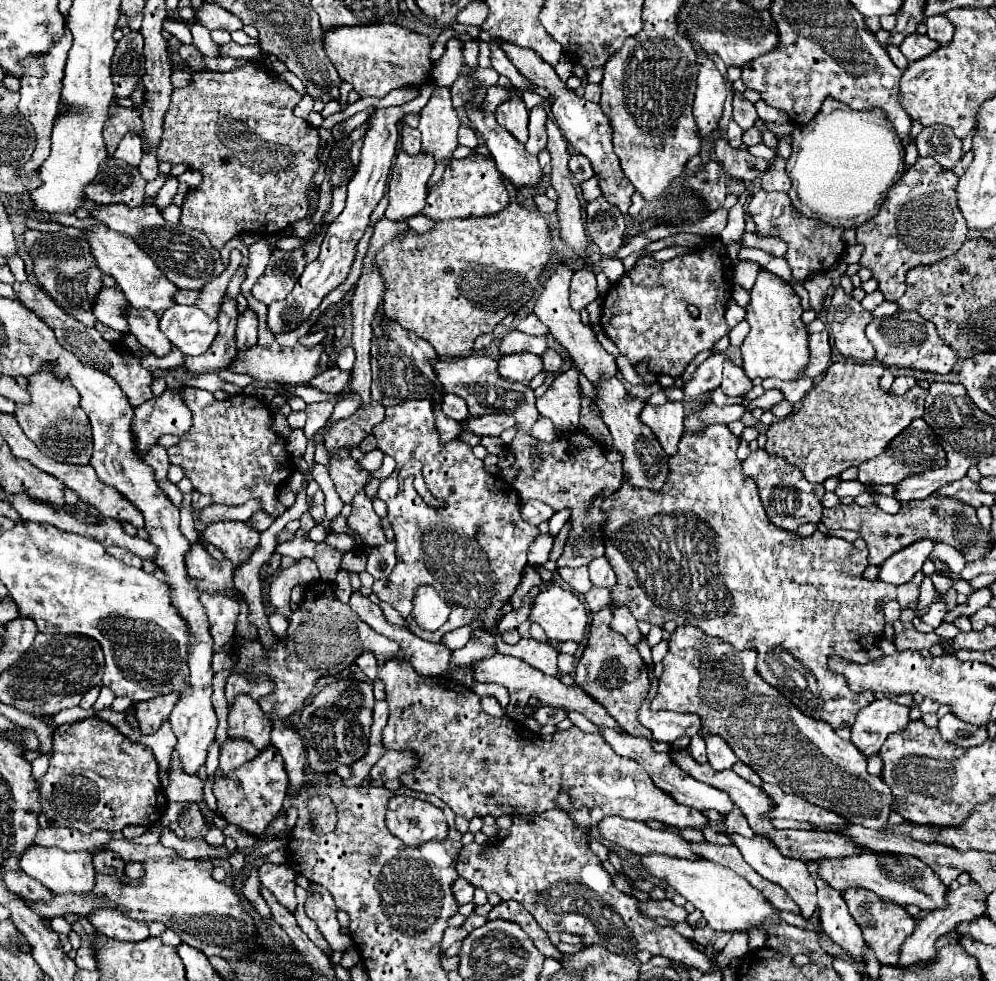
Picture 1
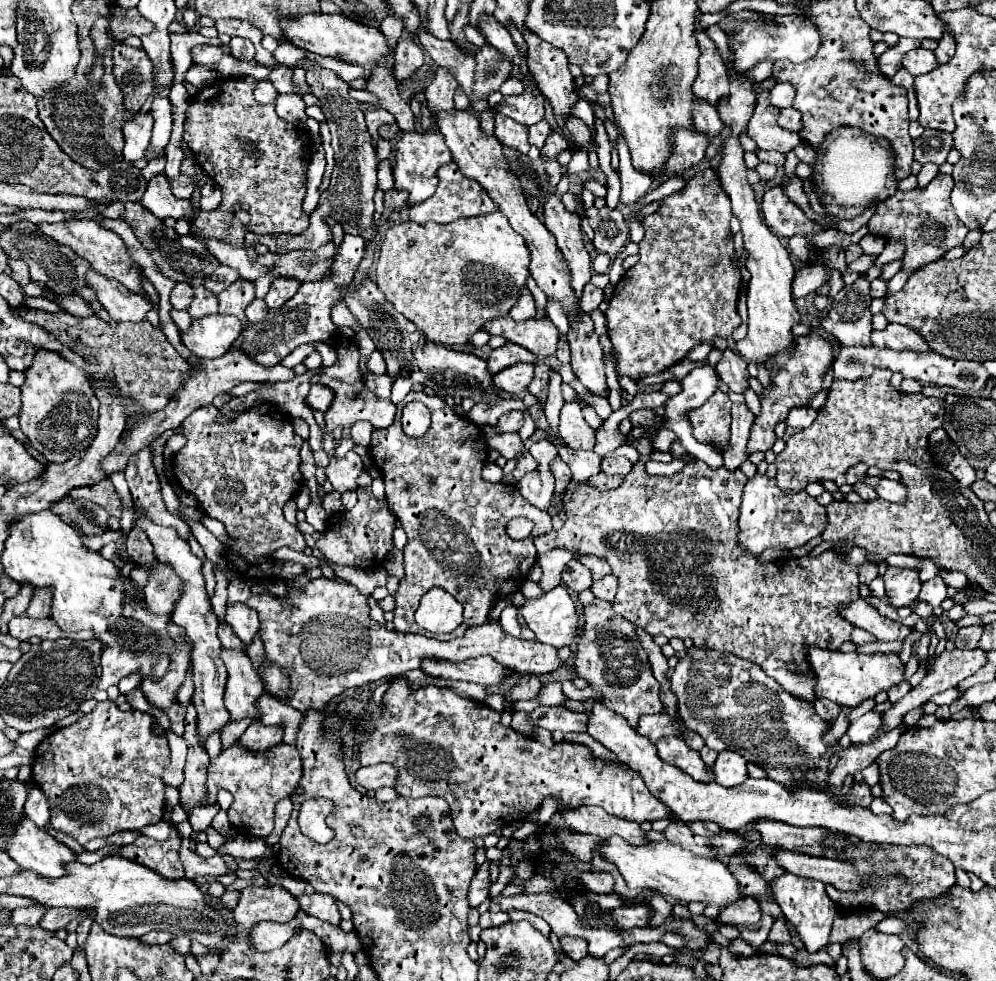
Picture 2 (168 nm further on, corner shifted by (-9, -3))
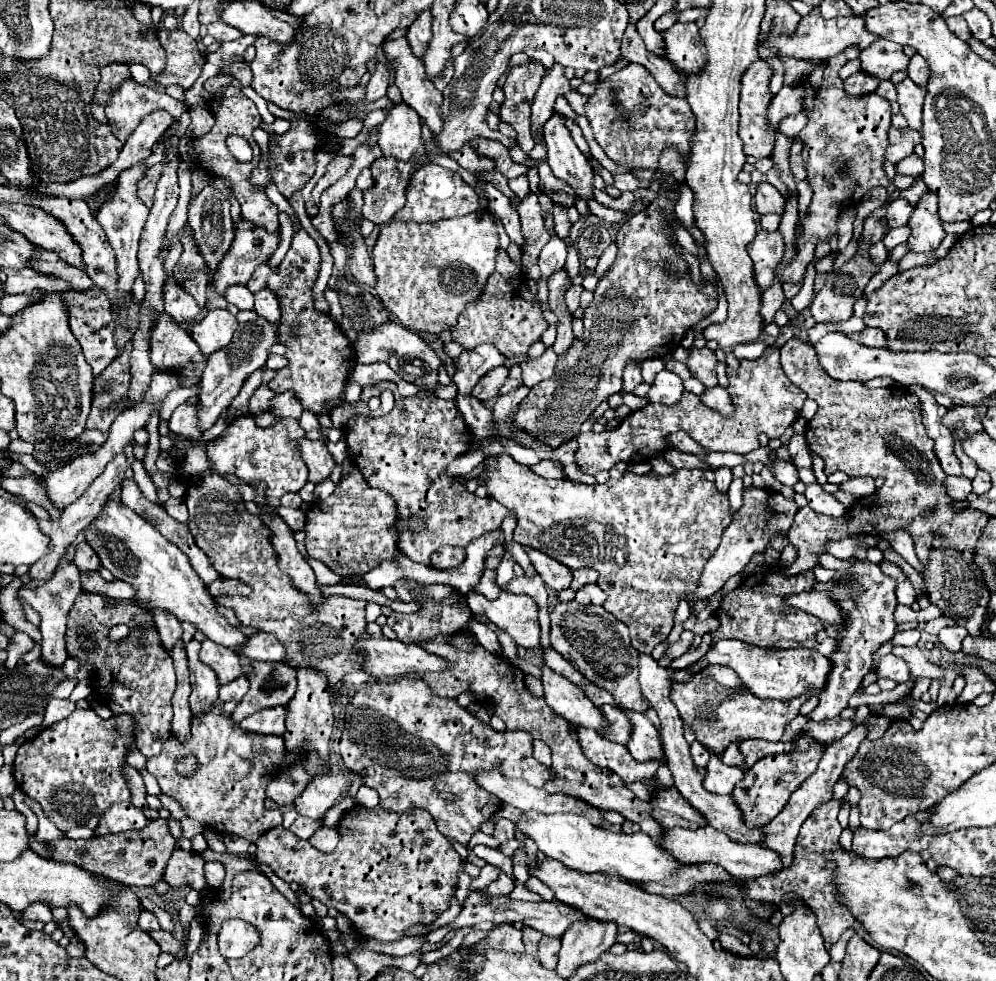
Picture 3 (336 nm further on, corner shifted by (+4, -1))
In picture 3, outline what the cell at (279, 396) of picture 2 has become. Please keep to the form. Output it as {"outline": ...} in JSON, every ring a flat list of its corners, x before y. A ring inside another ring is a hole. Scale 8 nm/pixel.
{"outline":[[183,403,179,405,173,415,171,415,171,421,169,421,169,429,177,435,183,435,191,441,197,441,201,437,201,431,197,431,197,405,189,405,189,403]]}

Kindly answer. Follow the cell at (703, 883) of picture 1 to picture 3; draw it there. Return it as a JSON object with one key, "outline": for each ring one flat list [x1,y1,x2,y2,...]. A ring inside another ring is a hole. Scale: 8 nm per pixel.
{"outline":[[527,811,523,817,515,823,517,829,533,839,541,853,545,853,551,859,561,861,569,869,577,869,583,873,609,873,617,875,625,881,661,881,669,875,675,875,681,863,673,859,667,851,663,851,655,839,651,839,645,833,633,833,633,835,619,835,605,831,601,827,595,827,589,823,587,817,575,815,575,813,533,813]]}

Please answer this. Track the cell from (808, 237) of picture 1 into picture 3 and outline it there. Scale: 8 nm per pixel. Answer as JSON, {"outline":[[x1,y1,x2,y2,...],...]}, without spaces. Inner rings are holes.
{"outline":[[767,181,757,185,757,191,755,191,755,211,759,215,767,215,767,213,781,215,783,213,783,197]]}

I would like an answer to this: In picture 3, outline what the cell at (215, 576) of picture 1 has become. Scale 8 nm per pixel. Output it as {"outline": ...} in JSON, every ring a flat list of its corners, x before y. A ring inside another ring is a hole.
{"outline":[[257,633,251,635,243,649,241,649,249,659,253,661,273,661,273,663,285,663,289,665,289,661,285,661,285,649,283,645,277,641,277,637,269,635,269,633]]}

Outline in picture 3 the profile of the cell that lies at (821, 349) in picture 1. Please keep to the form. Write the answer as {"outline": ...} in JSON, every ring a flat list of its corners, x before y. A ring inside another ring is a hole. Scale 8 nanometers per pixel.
{"outline":[[767,347,763,357,755,361,743,359,739,369,727,367,729,387,727,393,733,401,735,413,733,417,721,417,715,409,703,405,700,396,684,391,675,405,647,403,643,409,627,415,615,429,603,433,581,433,577,437,575,463,579,471,587,475,595,475,597,471,609,471,615,463,643,463,655,455,661,455,667,449,667,435,683,429,695,443,699,443,705,451,715,453,749,453,759,447,757,435,765,433,769,439,781,437,785,429,795,421,801,413,801,407,807,395,795,387,781,369,779,349]]}

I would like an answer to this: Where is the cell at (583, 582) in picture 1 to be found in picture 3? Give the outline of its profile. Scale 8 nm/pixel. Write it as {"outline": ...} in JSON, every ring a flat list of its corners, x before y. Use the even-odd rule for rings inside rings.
{"outline":[[525,549,525,553,529,555,535,571,541,575,543,583,549,589,561,591,561,589,567,589,571,585,571,571,565,565,557,563,555,559,551,559,549,555,545,555,537,549]]}

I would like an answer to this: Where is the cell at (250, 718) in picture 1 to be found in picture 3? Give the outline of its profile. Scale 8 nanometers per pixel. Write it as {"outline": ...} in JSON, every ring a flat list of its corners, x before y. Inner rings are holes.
{"outline":[[209,639,201,641,201,661,217,673,219,683,229,683,241,675,241,665,237,655,231,649,217,645]]}

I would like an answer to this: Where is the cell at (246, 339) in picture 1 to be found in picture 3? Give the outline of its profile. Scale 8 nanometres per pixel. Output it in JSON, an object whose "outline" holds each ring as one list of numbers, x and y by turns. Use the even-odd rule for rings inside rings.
{"outline":[[231,285,223,297,229,305,237,305,239,309,253,309,253,293,245,285]]}

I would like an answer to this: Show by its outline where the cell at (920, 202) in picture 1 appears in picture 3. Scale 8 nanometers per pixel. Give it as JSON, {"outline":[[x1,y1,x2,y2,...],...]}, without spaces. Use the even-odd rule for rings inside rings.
{"outline":[[935,193,923,195,921,203,915,207,915,211,909,219,909,227,913,229,913,233,907,241,911,251,915,251,915,253,935,251,941,245,941,241,945,239,945,231,941,227,941,219,937,215,937,195]]}

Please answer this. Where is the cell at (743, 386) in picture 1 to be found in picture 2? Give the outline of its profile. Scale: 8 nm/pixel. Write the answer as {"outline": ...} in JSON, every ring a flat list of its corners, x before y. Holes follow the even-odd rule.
{"outline":[[732,349,724,351,722,361,714,369,718,371,718,377,730,387,732,393,744,393,746,389,750,389,750,385,748,385,748,377,750,377,748,375,748,365]]}

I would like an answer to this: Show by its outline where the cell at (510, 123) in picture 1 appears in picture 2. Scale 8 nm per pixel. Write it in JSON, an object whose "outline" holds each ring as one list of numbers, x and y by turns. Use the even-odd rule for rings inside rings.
{"outline":[[496,117,494,135,498,137,500,143,520,151,522,155,526,155,530,151,528,127,522,123,514,123,514,119,510,119,510,117]]}

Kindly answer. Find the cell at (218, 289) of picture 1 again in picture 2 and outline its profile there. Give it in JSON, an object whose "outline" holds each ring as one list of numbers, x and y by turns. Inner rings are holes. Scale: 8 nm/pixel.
{"outline":[[194,287,194,301,188,309,192,319,200,319,204,315,218,313,218,299,214,293,210,293,206,287]]}

